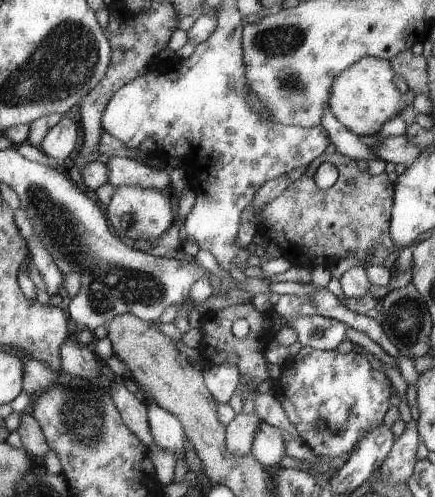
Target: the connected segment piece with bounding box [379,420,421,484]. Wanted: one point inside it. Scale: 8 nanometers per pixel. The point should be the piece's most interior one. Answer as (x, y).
(398, 466)

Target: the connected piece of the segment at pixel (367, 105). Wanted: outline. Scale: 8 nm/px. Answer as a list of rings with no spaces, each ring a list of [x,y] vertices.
[[[366,57],[344,70],[335,78],[330,92],[329,108],[334,117],[350,132],[360,137],[376,136],[392,118],[399,117],[402,110],[414,102],[416,94],[402,94],[394,84],[396,74],[388,60]]]

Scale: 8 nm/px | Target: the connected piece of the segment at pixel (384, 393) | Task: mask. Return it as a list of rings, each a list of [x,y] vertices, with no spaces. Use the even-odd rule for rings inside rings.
[[[302,347],[282,367],[271,394],[281,403],[290,423],[314,456],[330,458],[352,452],[356,442],[362,441],[370,428],[383,424],[392,406],[390,380],[383,372],[374,370],[358,348],[340,353]]]

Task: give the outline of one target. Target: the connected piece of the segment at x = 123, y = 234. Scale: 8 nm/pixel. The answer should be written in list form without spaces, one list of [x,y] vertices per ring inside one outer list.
[[[122,186],[116,187],[116,192],[106,206],[106,218],[109,218],[110,226],[118,232],[120,238],[131,238],[132,240],[152,240],[157,239],[162,232],[171,228],[174,222],[174,212],[172,202],[160,194],[158,190],[146,190],[142,186]]]

